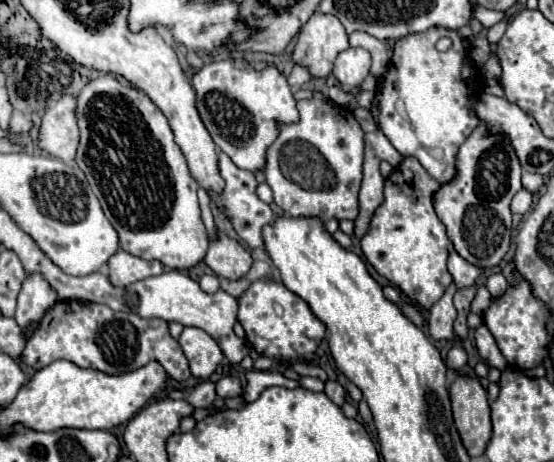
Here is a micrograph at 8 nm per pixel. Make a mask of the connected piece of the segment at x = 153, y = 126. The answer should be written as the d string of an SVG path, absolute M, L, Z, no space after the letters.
M103 75L89 81L75 99L75 117L81 129L81 143L75 161L97 195L105 217L119 233L121 247L141 259L157 259L171 269L191 269L201 263L209 249L209 237L201 221L197 201L199 185L193 181L187 161L173 141L173 131L161 109L143 91L131 87L129 83L121 83L113 75Z

